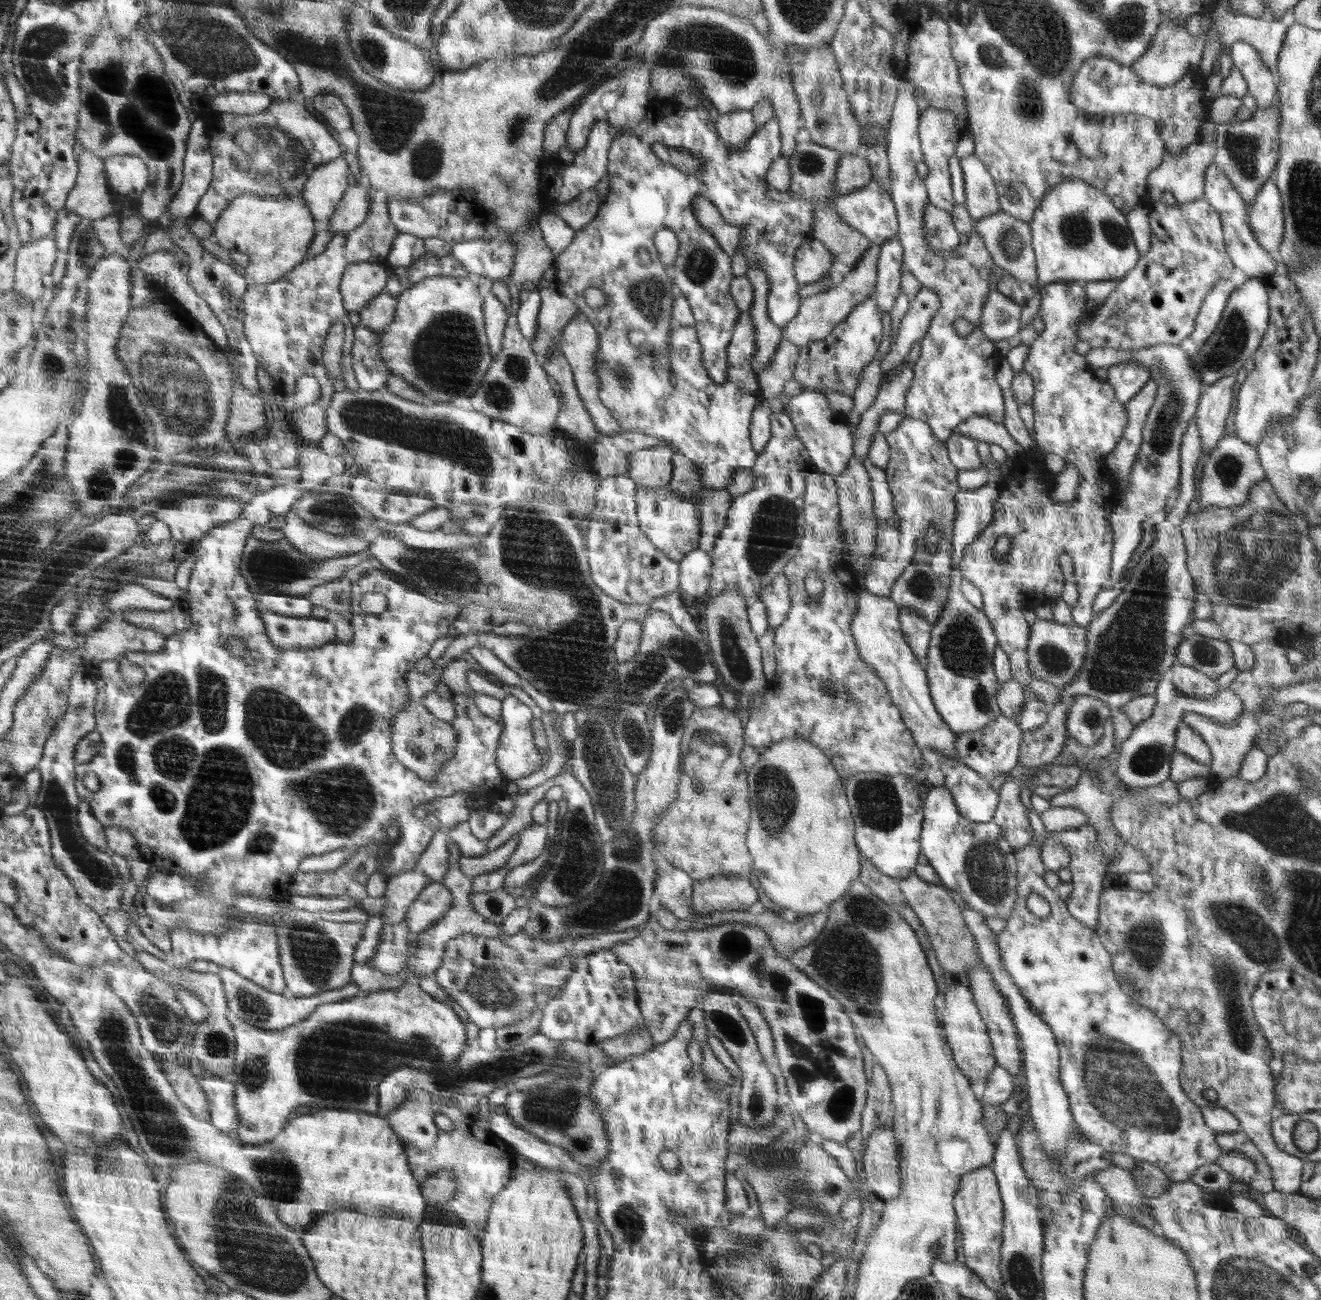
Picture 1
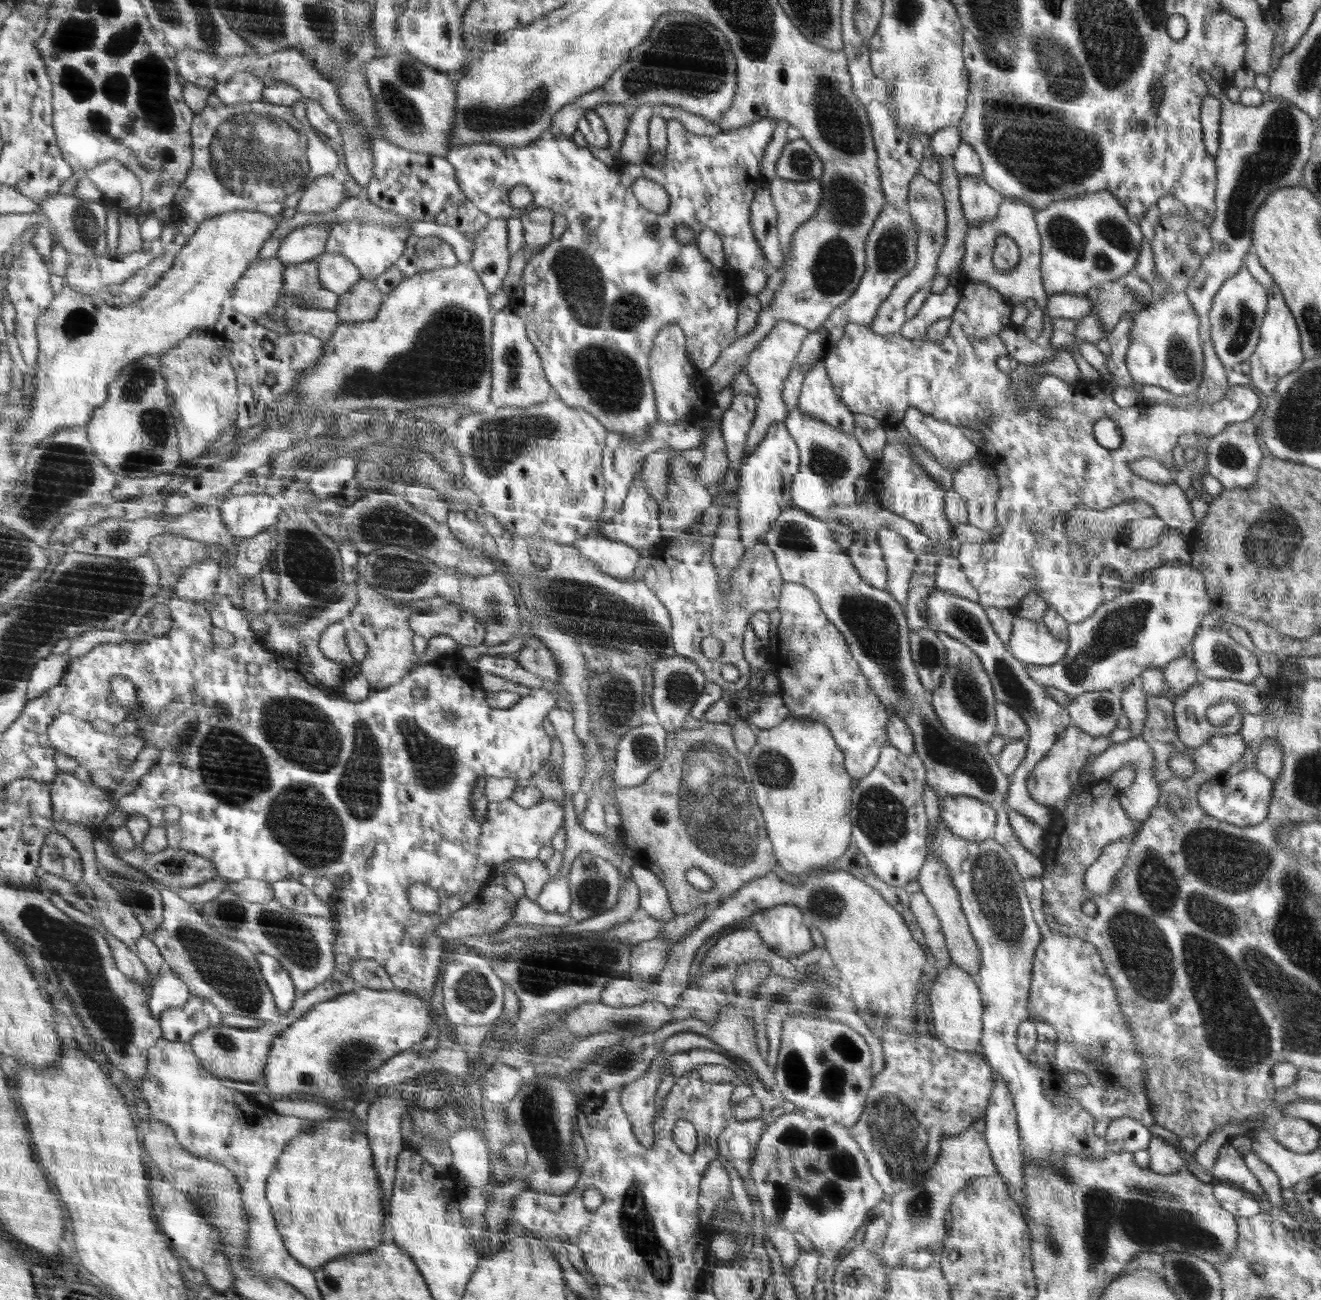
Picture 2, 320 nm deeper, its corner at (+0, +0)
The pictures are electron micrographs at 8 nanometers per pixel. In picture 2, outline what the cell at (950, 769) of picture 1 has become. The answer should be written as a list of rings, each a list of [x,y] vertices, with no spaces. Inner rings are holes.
[[[966,795],[940,798],[939,815],[952,834],[970,842],[991,838],[997,819],[997,811],[987,802]]]

